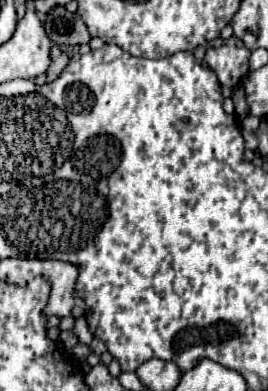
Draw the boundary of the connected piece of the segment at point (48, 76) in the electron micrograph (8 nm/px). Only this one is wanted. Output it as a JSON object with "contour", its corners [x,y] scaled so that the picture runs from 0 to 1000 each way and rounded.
{"contour":[[[224,138],[224,143],[187,164],[187,174],[172,179],[164,210],[172,210],[172,215],[179,215],[179,210],[201,210],[201,205],[231,189],[231,179],[246,174],[246,164],[254,164],[254,143],[246,143],[246,138]]]}

